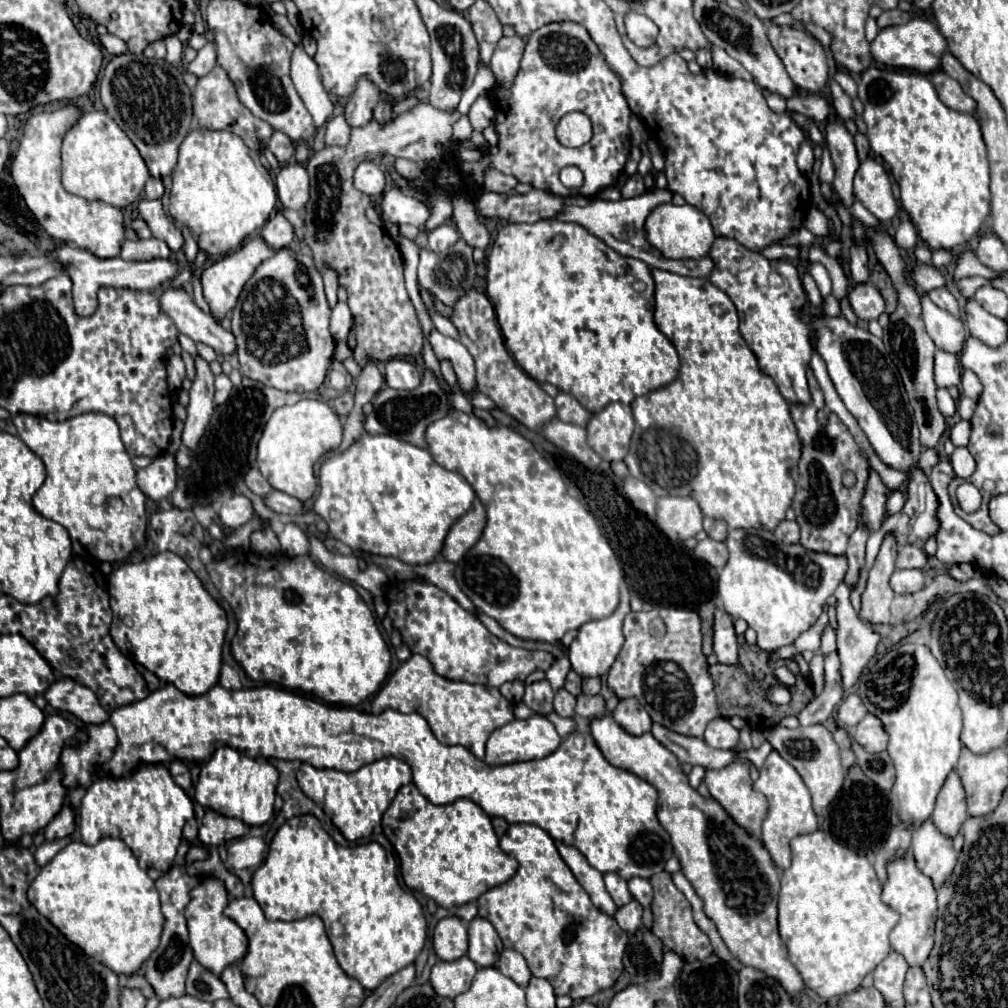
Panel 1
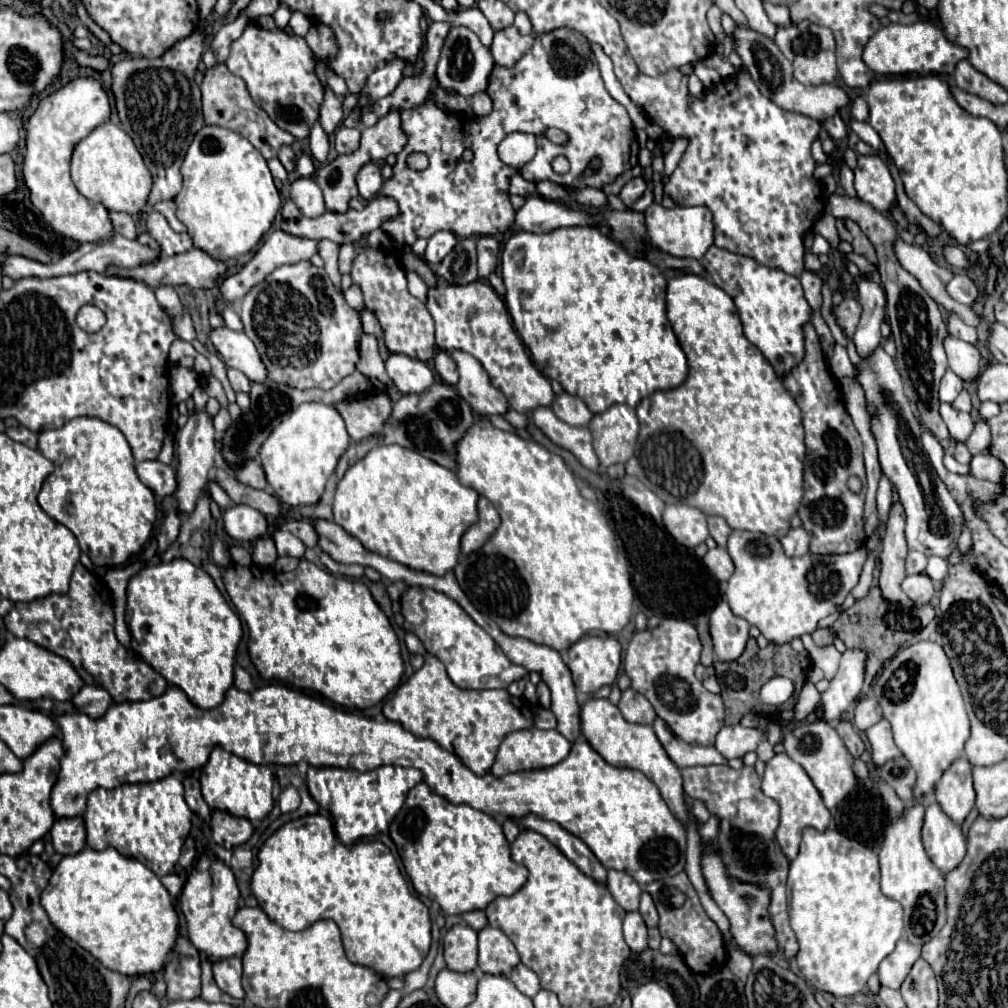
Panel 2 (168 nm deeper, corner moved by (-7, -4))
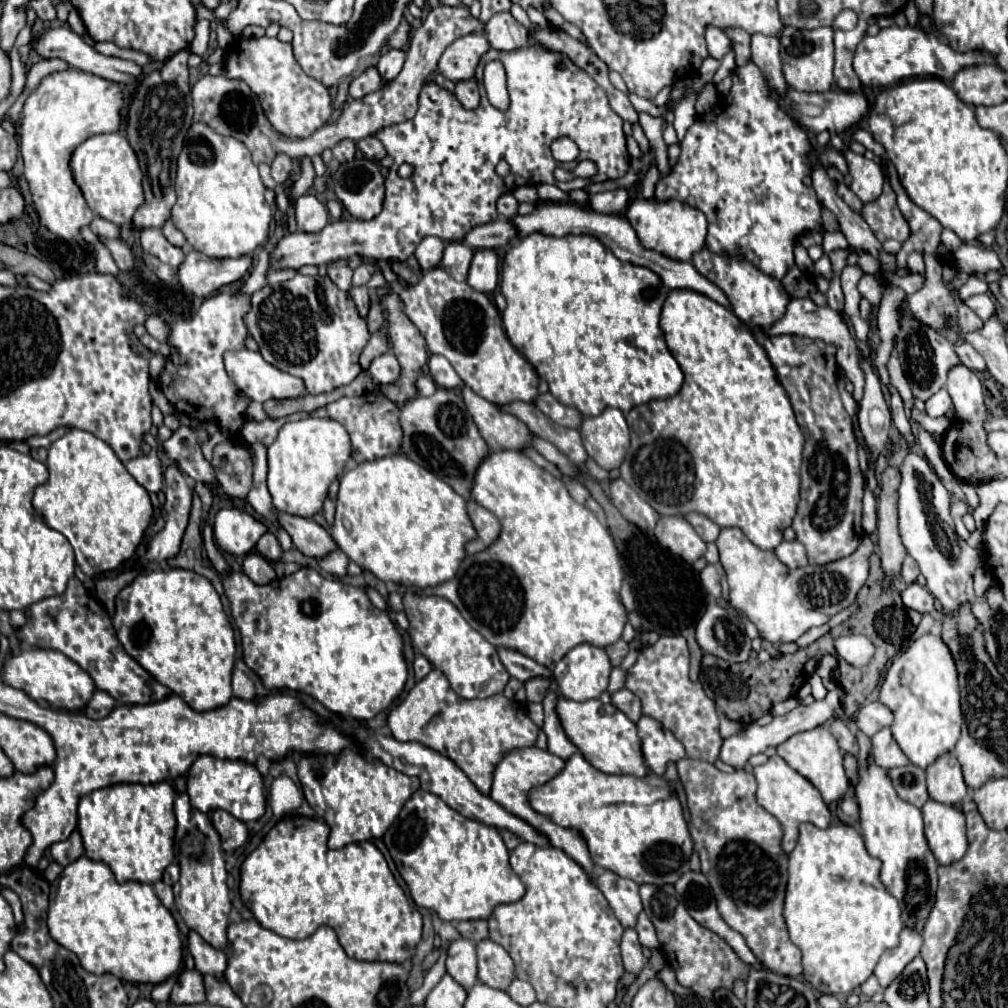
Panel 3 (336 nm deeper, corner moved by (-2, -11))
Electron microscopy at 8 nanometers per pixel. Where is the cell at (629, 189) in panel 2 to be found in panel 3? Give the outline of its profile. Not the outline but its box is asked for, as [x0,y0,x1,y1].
[588,188,628,214]

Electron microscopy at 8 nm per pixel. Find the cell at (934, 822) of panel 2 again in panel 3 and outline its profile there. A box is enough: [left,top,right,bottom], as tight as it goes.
[922,800,968,864]

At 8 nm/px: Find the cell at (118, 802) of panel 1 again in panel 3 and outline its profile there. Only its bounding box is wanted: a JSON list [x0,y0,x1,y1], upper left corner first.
[78,782,174,884]

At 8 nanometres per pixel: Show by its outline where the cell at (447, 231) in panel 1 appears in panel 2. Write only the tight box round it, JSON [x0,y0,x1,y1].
[425,231,457,265]

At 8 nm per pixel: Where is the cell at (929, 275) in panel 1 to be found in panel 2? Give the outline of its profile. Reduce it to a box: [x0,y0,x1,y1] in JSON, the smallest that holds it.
[947,273,977,305]

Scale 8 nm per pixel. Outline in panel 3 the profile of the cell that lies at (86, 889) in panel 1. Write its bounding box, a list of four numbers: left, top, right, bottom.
[46,856,182,984]

